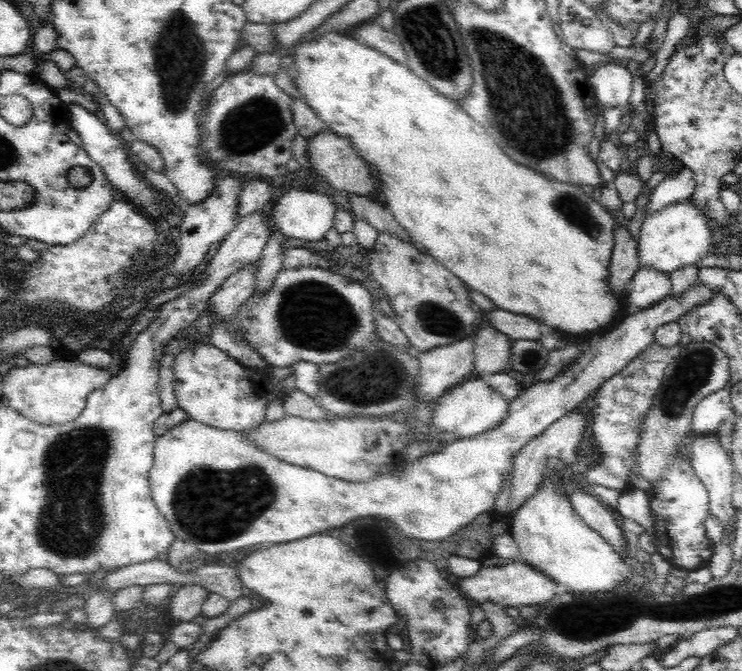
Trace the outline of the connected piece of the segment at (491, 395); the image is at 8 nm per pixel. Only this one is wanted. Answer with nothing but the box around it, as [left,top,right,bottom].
[432,378,509,439]

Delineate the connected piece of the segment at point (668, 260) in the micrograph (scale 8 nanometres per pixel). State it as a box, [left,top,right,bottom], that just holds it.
[638,198,712,274]

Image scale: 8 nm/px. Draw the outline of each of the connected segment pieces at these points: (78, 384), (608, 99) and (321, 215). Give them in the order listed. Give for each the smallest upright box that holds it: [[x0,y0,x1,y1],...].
[[1,356,115,426],[589,62,632,108],[268,189,336,242]]

